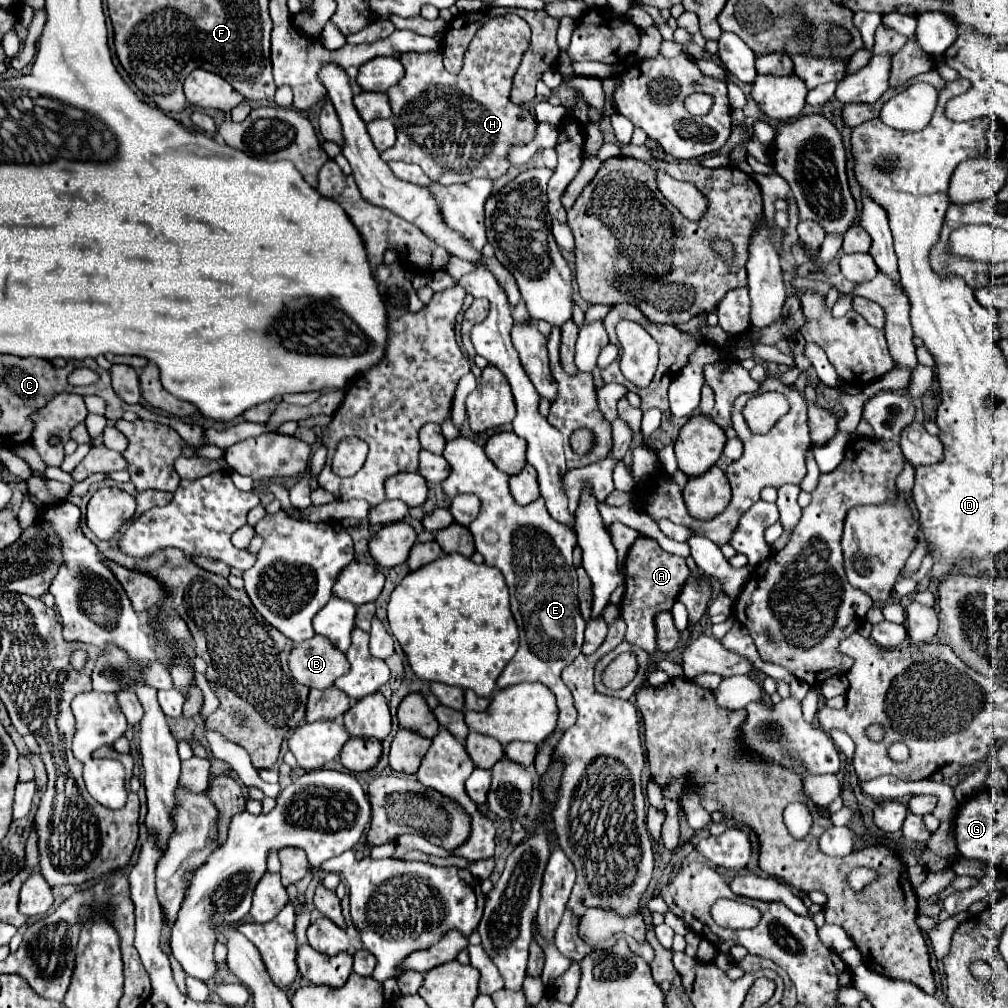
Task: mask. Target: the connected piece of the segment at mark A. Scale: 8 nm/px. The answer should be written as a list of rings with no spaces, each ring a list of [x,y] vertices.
[[[638,537],[626,557],[626,591],[620,603],[622,619],[626,621],[626,641],[642,647],[646,653],[656,651],[656,627],[654,617],[660,611],[670,611],[676,597],[686,583],[690,569],[682,557],[666,553],[654,539]]]

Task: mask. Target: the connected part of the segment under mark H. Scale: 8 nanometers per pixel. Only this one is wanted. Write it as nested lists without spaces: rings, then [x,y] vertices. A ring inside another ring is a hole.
[[[514,13],[498,15],[488,19],[470,41],[468,51],[464,53],[464,67],[458,75],[446,73],[442,65],[442,53],[430,51],[430,53],[404,53],[400,57],[406,75],[404,79],[388,89],[392,113],[394,113],[394,125],[398,131],[396,145],[382,153],[382,159],[388,161],[404,161],[404,163],[416,163],[422,167],[422,171],[440,185],[454,185],[454,183],[466,183],[474,177],[488,177],[498,179],[510,169],[508,151],[510,147],[526,145],[534,139],[538,121],[534,115],[520,107],[510,103],[510,87],[512,77],[518,69],[518,63],[522,59],[522,53],[526,51],[530,43],[530,27],[524,19],[520,19]]]

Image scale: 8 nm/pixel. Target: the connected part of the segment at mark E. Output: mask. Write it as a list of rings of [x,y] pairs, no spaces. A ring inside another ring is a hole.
[[[458,437],[446,443],[446,461],[452,465],[452,473],[442,481],[442,489],[450,498],[468,493],[480,499],[480,513],[468,527],[474,535],[476,551],[484,555],[486,565],[494,565],[502,571],[510,589],[512,613],[520,629],[520,649],[508,663],[498,679],[498,689],[524,683],[540,681],[558,699],[560,717],[557,729],[570,729],[576,721],[576,707],[570,689],[562,683],[562,669],[580,655],[584,643],[586,621],[578,609],[578,581],[572,565],[572,549],[576,545],[576,533],[562,523],[552,519],[546,511],[544,499],[532,505],[518,505],[508,489],[508,475],[502,473],[484,453],[484,449],[466,437]],[[484,533],[496,533],[496,541],[488,543]]]

